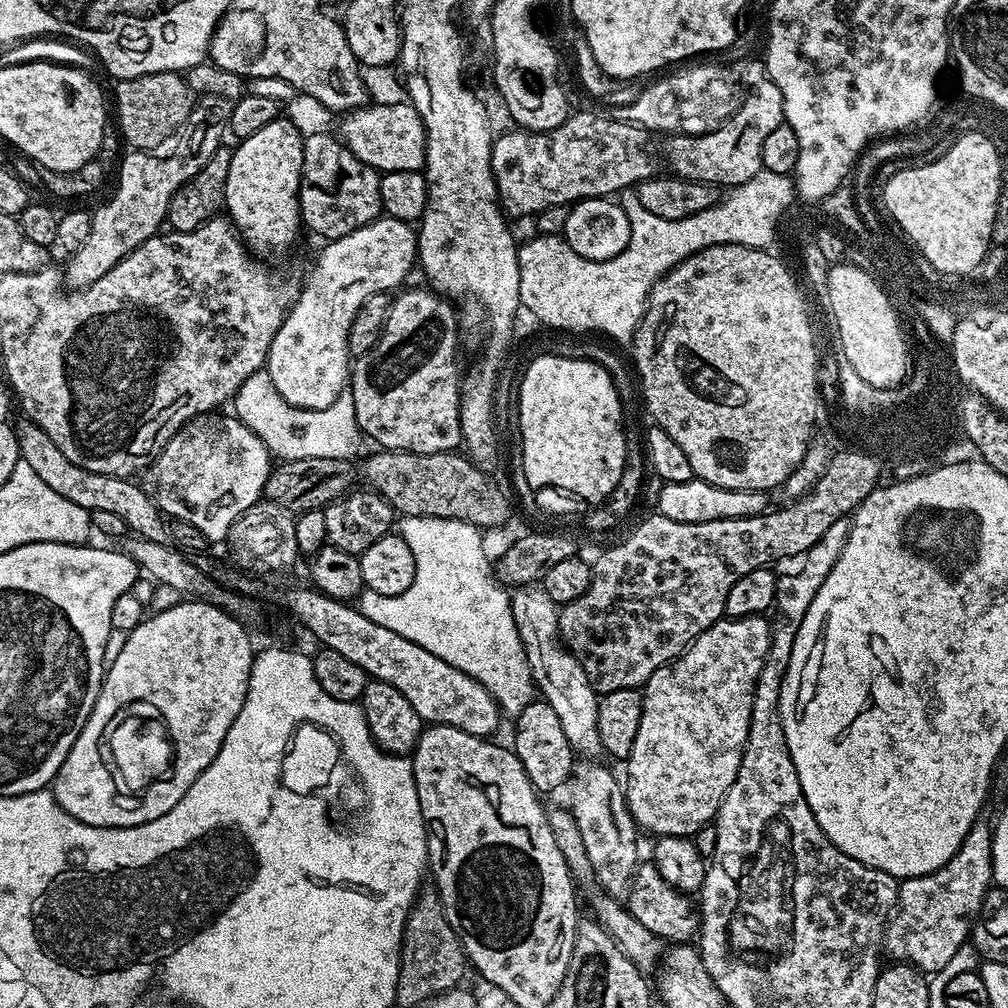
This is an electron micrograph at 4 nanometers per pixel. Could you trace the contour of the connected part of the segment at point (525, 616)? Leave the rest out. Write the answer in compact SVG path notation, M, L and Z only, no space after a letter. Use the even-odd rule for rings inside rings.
M540 586L517 587L511 593L511 602L514 622L539 695L553 708L554 714L558 714L558 722L562 722L566 742L570 742L572 749L584 758L599 757L596 755L604 752L604 746L598 736L598 693L589 684L578 658L574 658L561 641L560 608Z

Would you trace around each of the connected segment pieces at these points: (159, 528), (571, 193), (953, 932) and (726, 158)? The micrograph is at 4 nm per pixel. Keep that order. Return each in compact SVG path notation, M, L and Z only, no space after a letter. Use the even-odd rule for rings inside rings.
M24 419L21 424L19 421L15 425L16 440L20 444L20 458L30 462L30 466L38 473L38 478L42 478L42 482L46 482L46 486L50 486L50 490L62 494L62 498L70 498L70 502L74 502L74 506L82 506L89 514L98 510L118 514L118 518L122 518L125 529L132 531L133 528L136 536L159 544L173 543L169 521L135 479L111 476L95 467L92 467L93 469L83 468L82 465L75 464L52 441L53 433L51 431L41 428L31 419Z
M573 111L567 120L562 122L562 126L558 126L549 132L526 132L523 130L512 130L516 132L504 132L495 137L492 141L492 173L496 179L496 194L500 197L500 207L509 217L512 216L532 216L535 212L544 212L547 208L556 208L559 204L563 206L571 206L577 200L595 200L597 198L612 198L617 194L638 186L643 180L651 180L657 175L659 164L662 164L662 156L656 153L656 144L653 133L637 124L628 123L626 121L611 120L607 115L595 116L592 112L576 112Z
M991 823L973 824L966 834L962 846L938 870L934 870L925 876L912 876L909 880L900 880L896 893L896 906L885 929L883 951L892 955L893 961L902 964L911 964L913 968L919 968L925 974L936 973L950 958L954 957L958 948L969 939L972 925L976 923L976 917L980 915L980 908L984 905L984 898L993 887L992 879L992 829Z
M763 67L752 68L746 72L746 84L752 87L752 93L743 97L742 103L727 117L713 132L704 132L701 136L678 136L673 135L673 140L668 144L668 156L666 152L666 164L671 171L681 180L697 180L703 184L714 184L717 186L735 186L752 180L762 171L762 142L766 142L770 130L774 126L785 123L784 103L782 102L782 90L774 86L774 82L768 77Z

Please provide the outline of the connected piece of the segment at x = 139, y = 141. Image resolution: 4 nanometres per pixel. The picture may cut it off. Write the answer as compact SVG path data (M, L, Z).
M155 72L129 80L116 80L116 112L114 108L114 120L120 123L120 132L124 140L132 150L156 150L159 144L164 144L194 112L194 95L188 89L185 77L178 72Z

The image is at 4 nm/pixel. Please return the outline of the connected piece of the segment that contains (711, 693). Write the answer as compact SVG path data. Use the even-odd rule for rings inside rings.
M767 615L741 616L739 618L724 618L719 624L710 626L692 644L689 644L679 656L670 664L664 664L645 682L642 695L642 722L638 722L638 738L634 738L634 746L626 761L628 767L628 784L624 788L624 798L628 801L628 809L637 829L653 832L653 837L661 836L686 836L695 837L699 828L709 827L715 821L716 813L720 810L720 804L724 795L730 790L734 778L738 774L738 766L742 762L744 744L748 740L748 727L750 726L750 710L754 702L754 690L758 682L758 674L764 665L766 654L770 650L770 638L772 637L772 625Z

